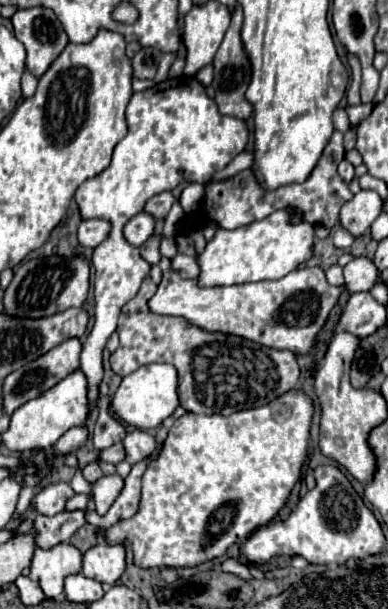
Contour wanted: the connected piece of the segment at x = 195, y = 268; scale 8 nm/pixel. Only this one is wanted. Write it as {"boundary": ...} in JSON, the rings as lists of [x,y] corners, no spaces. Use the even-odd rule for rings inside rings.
{"boundary":[[[176,254],[172,258],[172,268],[182,276],[182,278],[192,278],[196,280],[200,276],[200,266],[196,256],[186,256],[186,254]]]}

